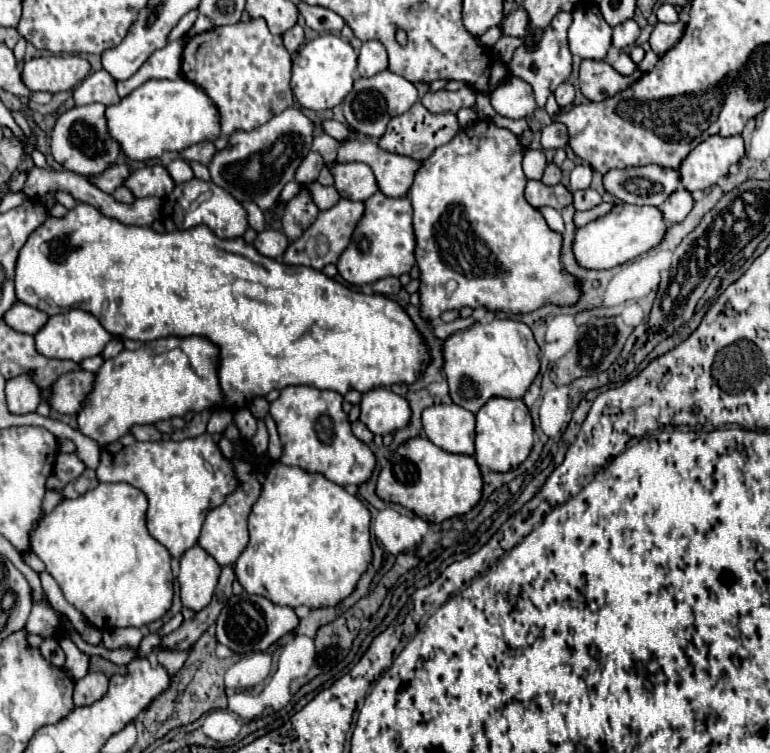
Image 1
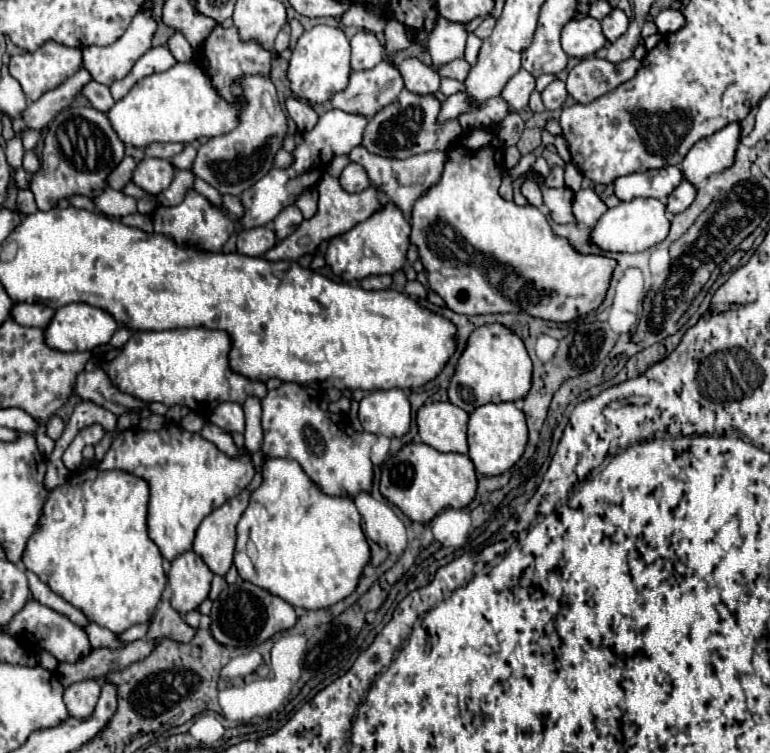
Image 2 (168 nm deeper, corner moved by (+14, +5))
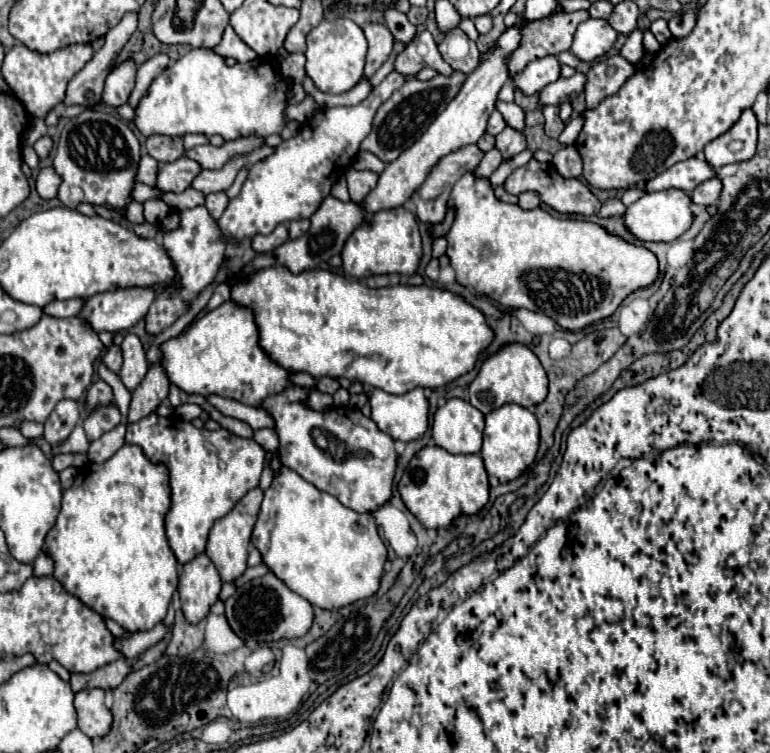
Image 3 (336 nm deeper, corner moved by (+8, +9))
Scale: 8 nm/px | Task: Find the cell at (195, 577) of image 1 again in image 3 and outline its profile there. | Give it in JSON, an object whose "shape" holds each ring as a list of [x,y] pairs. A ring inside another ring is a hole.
{"shape":[[[200,553],[192,561],[188,561],[182,567],[178,583],[184,617],[190,623],[202,621],[208,615],[210,605],[218,601],[220,587],[220,575],[206,553]]]}

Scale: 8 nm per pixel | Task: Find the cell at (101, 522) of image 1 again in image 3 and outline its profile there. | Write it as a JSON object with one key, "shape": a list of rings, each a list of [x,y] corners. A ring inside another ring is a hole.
{"shape":[[[124,445],[104,465],[92,467],[92,483],[86,485],[86,475],[92,465],[84,465],[74,485],[64,491],[58,521],[46,535],[44,553],[54,561],[54,577],[68,593],[78,597],[92,611],[114,619],[126,631],[146,631],[160,623],[168,611],[170,599],[178,585],[176,557],[164,535],[164,515],[170,509],[168,469],[146,459],[140,447]]]}

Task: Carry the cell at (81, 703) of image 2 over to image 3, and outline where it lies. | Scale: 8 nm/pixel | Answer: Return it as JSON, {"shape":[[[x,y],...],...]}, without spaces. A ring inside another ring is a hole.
{"shape":[[[84,689],[76,693],[74,707],[78,711],[78,729],[88,737],[106,735],[112,725],[112,713],[104,707],[102,689]]]}

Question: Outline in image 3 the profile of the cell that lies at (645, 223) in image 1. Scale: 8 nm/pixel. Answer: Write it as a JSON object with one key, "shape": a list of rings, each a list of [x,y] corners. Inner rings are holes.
{"shape":[[[668,189],[658,193],[646,193],[636,203],[632,203],[624,213],[624,227],[638,241],[674,241],[692,225],[690,197],[680,189]]]}

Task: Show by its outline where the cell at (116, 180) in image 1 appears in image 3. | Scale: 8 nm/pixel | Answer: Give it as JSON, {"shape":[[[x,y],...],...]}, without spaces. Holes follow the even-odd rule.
{"shape":[[[144,153],[140,157],[140,165],[138,165],[138,171],[136,171],[136,181],[146,183],[146,185],[156,185],[156,171],[158,171],[158,161]]]}

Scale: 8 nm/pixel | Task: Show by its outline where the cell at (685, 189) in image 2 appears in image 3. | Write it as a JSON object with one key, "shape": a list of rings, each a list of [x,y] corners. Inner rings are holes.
{"shape":[[[712,177],[712,179],[708,179],[708,181],[700,183],[700,185],[690,193],[692,203],[696,203],[696,205],[706,205],[706,207],[708,207],[708,205],[712,205],[712,203],[718,199],[720,189],[722,189],[720,179]]]}

